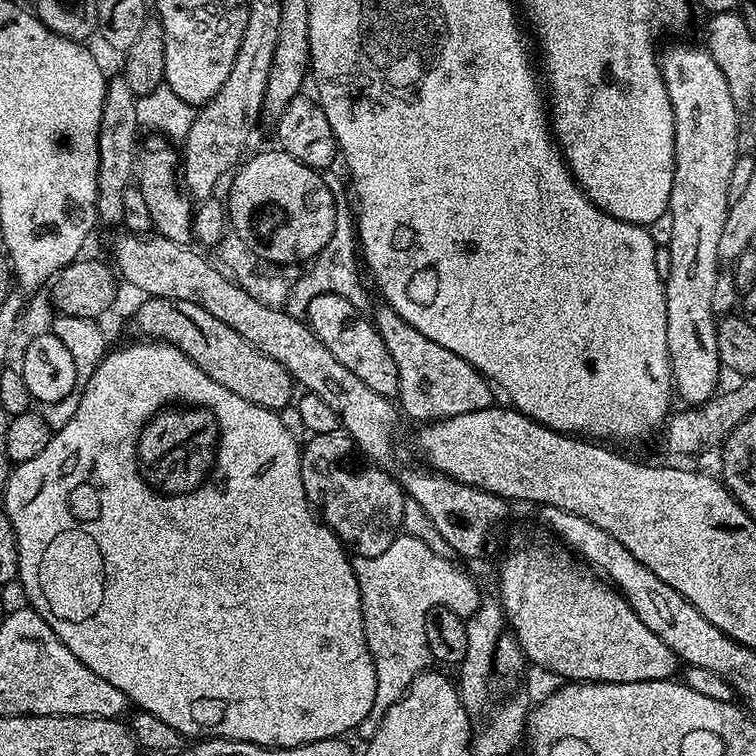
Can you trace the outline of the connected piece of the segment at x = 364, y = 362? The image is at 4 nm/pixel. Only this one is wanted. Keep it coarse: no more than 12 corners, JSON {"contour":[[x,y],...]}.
{"contour":[[338,294],[306,323],[355,377],[389,398],[398,366],[375,323]]}

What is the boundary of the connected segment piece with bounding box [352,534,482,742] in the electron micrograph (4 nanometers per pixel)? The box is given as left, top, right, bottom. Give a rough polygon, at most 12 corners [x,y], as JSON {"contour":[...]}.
{"contour":[[405,534],[352,560],[376,671],[374,738],[429,667],[428,611],[467,618],[482,595]]}

